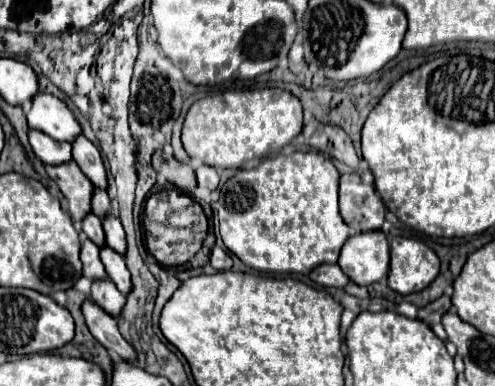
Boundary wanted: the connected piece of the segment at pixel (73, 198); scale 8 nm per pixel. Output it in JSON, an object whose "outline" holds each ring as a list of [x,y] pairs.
{"outline":[[[75,162],[69,164],[61,164],[59,168],[51,168],[45,166],[47,174],[57,182],[59,190],[63,192],[63,196],[69,202],[69,214],[75,222],[79,222],[77,226],[81,228],[83,218],[91,212],[91,198],[93,198],[93,184],[89,182],[89,178],[85,178],[85,174],[81,172],[81,168],[77,168]]]}

